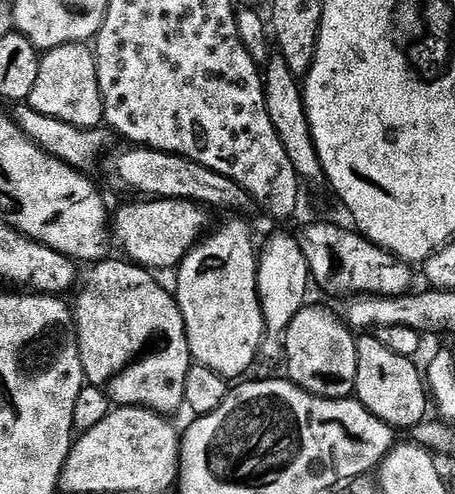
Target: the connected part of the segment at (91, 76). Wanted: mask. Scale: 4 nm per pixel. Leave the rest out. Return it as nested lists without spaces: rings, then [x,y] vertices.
[[[70,43],[52,51],[43,51],[29,107],[30,110],[71,123],[75,127],[98,128],[104,122],[103,98],[99,92],[94,50],[87,43]]]

